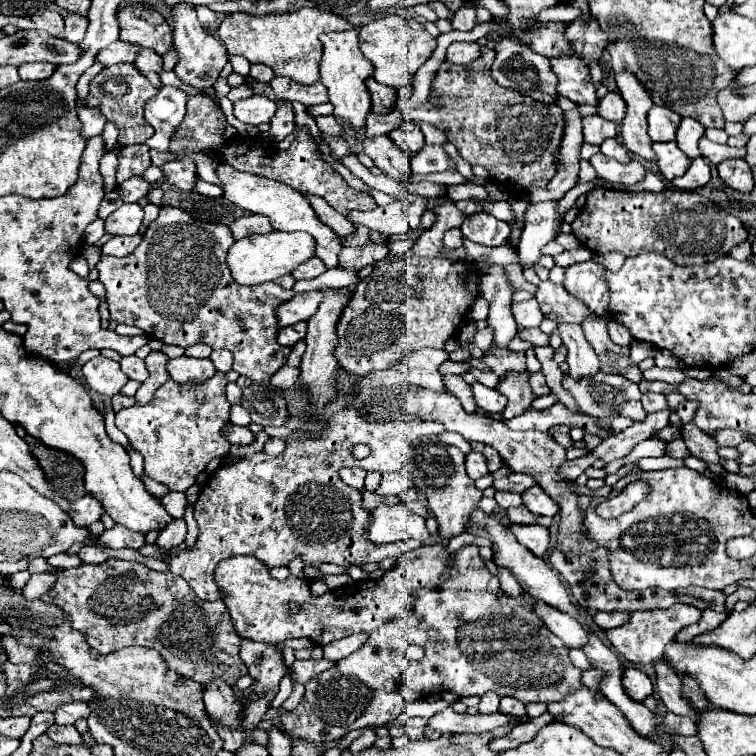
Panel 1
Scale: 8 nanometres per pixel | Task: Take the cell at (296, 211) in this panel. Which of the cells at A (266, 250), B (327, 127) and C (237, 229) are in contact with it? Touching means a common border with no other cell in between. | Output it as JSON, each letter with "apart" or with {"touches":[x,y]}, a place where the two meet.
{"A":{"touches":[300,231]},"B":"apart","C":{"touches":[265,216]}}

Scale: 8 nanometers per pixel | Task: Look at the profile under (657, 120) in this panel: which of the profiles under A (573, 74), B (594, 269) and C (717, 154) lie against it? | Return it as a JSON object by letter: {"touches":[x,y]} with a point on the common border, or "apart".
{"A":"apart","B":"apart","C":"apart"}

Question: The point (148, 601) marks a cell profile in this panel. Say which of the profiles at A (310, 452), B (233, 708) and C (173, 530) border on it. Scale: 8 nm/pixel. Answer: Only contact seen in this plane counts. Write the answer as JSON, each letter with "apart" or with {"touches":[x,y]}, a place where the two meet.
{"A":{"touches":[192,588]},"B":{"touches":[219,678]},"C":"apart"}

